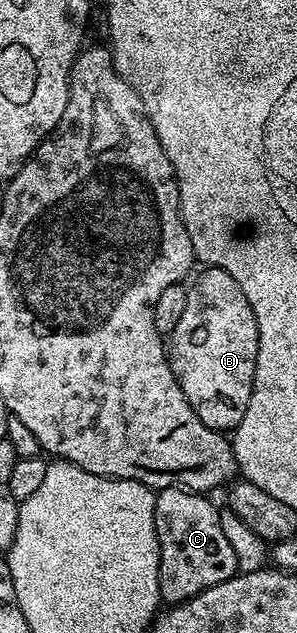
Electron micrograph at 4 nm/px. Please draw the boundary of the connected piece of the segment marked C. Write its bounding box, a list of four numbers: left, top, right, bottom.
[154,486,239,603]

